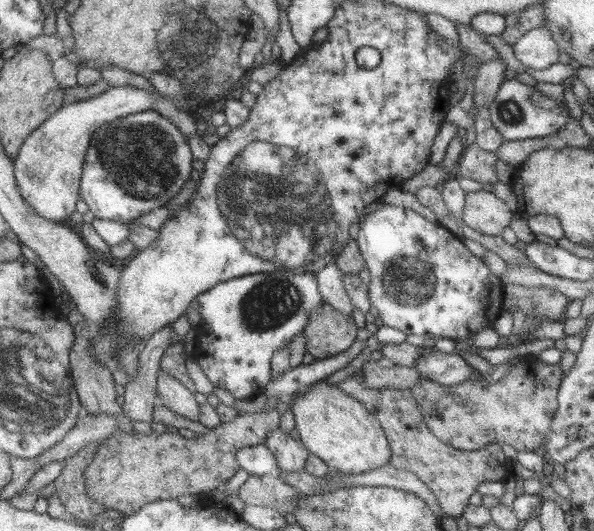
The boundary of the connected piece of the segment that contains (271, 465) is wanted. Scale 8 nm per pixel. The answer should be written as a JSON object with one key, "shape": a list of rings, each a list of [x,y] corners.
{"shape":[[[262,444],[242,447],[236,451],[234,458],[239,468],[245,470],[249,475],[275,475],[279,471],[276,458]]]}

